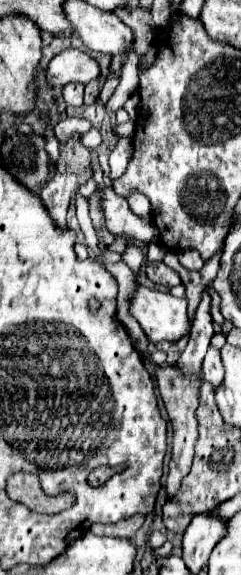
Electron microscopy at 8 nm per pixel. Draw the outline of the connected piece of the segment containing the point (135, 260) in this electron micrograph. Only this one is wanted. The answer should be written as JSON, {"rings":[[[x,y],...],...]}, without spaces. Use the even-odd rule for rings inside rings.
{"rings":[[[128,246],[126,252],[122,254],[122,260],[124,260],[130,268],[134,268],[134,270],[138,270],[138,268],[144,264],[144,256],[142,256],[142,252],[140,252],[136,246]]]}

